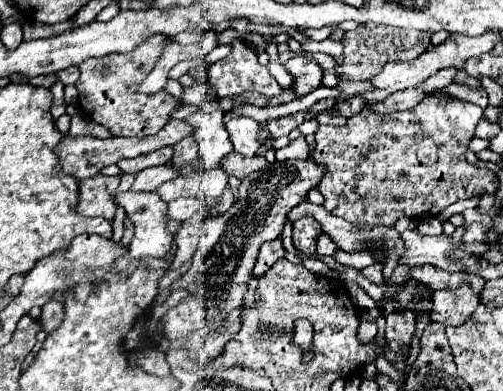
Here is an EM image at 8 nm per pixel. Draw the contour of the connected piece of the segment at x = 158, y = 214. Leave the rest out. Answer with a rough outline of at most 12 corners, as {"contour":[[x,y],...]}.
{"contour":[[151,192],[119,194],[135,226],[127,268],[143,256],[165,258],[171,234],[165,230],[165,202]]}

